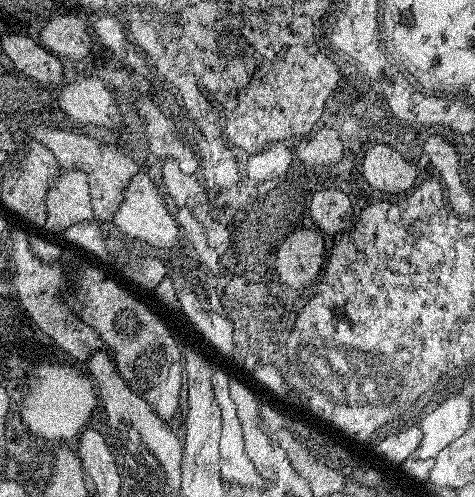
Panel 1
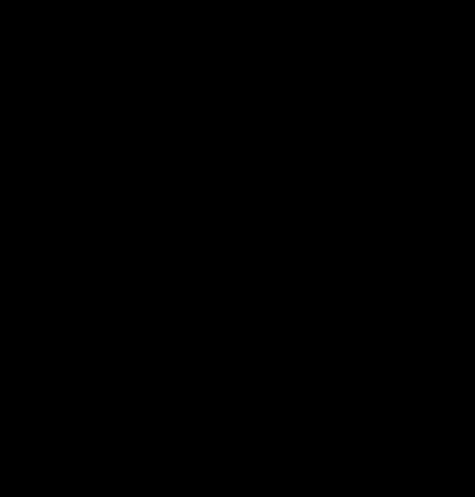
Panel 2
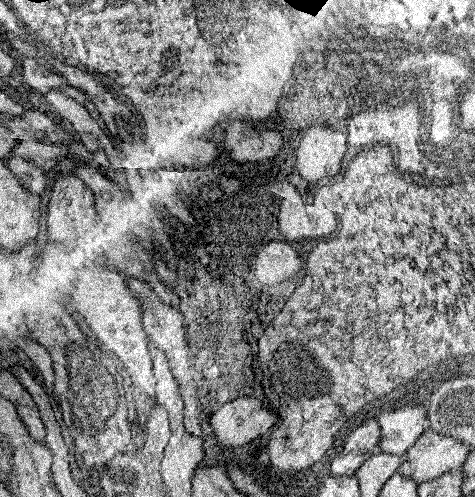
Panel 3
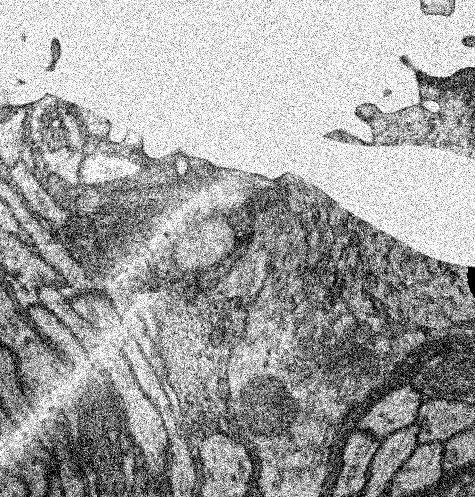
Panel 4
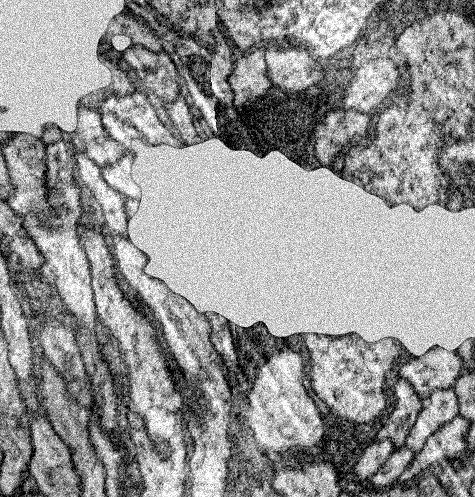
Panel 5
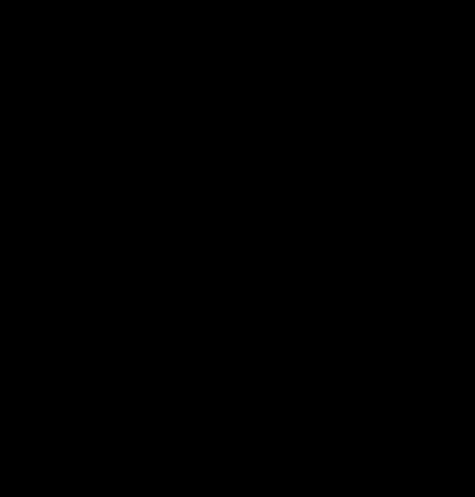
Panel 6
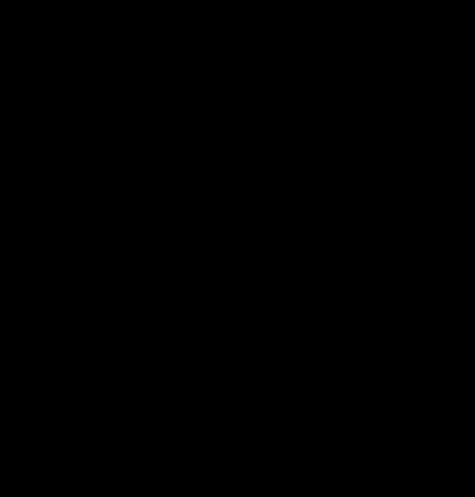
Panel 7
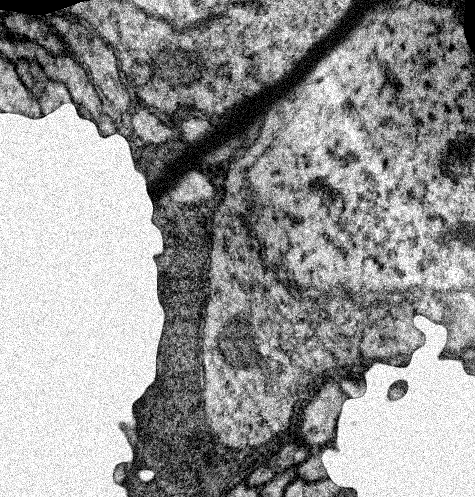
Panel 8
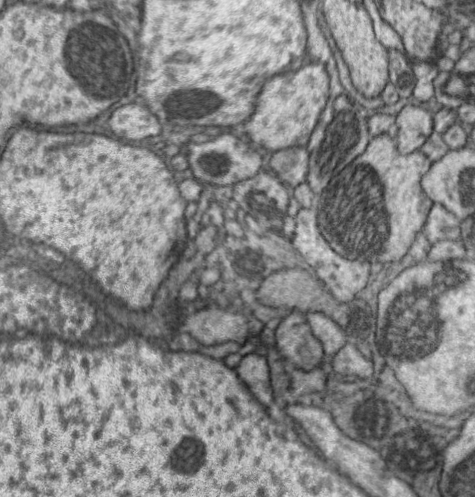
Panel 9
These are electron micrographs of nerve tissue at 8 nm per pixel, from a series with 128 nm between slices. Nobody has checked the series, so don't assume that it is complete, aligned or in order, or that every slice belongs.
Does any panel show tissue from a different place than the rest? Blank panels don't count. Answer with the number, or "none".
9

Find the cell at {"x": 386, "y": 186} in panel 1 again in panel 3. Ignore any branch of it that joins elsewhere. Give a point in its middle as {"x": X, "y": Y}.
{"x": 321, "y": 154}

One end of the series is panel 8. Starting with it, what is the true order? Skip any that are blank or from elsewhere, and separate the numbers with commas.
8, 5, 4, 3, 1

